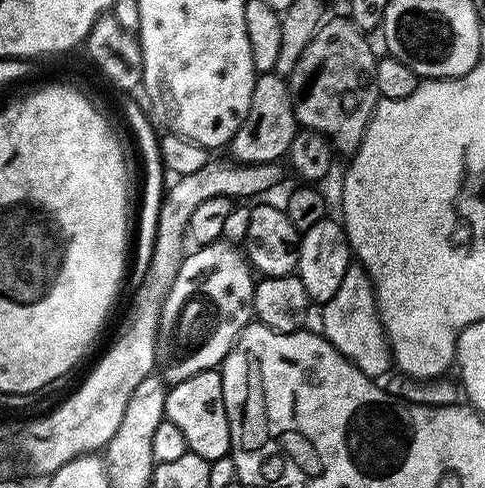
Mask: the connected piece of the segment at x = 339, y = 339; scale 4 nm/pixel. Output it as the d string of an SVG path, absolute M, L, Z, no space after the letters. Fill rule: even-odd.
M351 264L343 276L342 285L334 297L322 305L322 309L323 334L329 343L336 346L365 376L381 378L389 364L391 366L392 353L377 312L376 296L368 272L359 264Z

